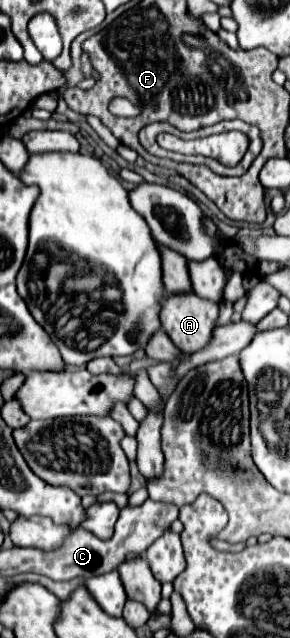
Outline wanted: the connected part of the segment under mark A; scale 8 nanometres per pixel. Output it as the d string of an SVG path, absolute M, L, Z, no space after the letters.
M194 293L168 295L160 311L162 329L182 353L194 353L208 345L218 321L218 305Z

